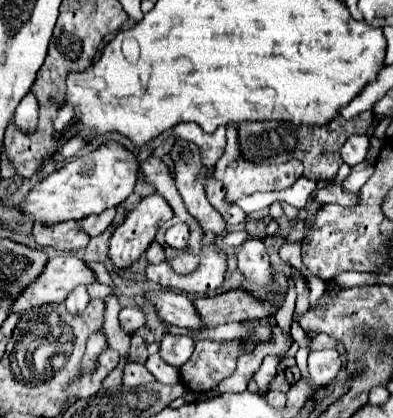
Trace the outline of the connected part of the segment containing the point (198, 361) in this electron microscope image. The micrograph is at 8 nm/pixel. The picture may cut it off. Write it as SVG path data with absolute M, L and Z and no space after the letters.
M254 340L196 342L192 358L180 368L184 388L196 394L210 392L236 370L238 356L252 352L254 346Z

